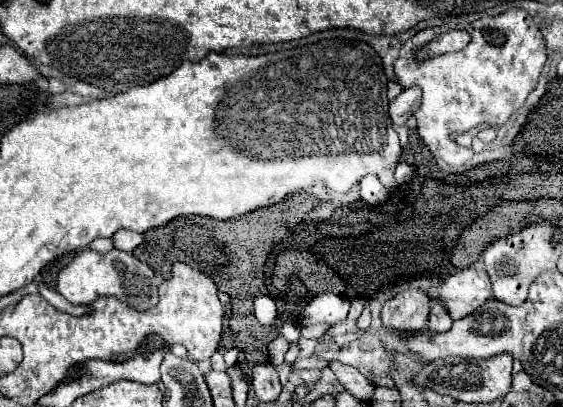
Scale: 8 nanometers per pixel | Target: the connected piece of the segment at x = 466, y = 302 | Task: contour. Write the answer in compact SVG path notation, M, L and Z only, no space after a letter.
M467 268L431 286L427 292L431 300L439 300L447 308L451 320L461 320L489 300L491 282L483 268Z

